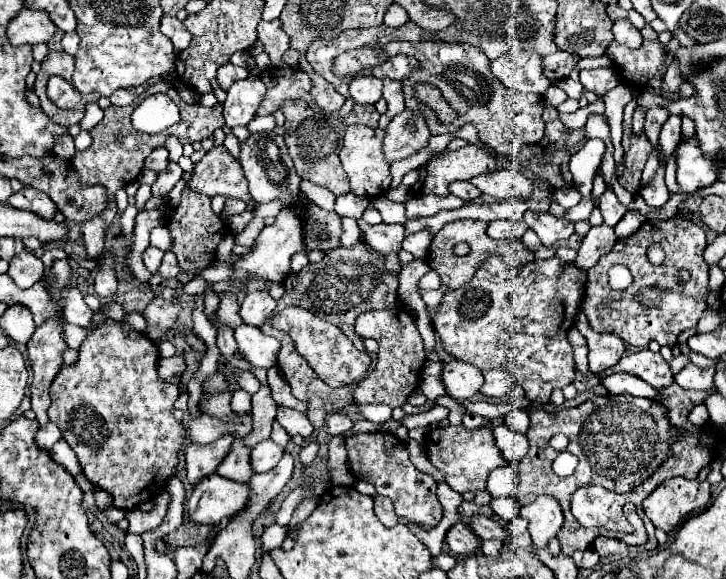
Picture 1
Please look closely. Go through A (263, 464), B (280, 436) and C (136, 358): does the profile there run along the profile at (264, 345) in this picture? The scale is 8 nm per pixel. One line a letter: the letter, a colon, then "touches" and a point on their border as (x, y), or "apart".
A: apart
B: apart
C: apart

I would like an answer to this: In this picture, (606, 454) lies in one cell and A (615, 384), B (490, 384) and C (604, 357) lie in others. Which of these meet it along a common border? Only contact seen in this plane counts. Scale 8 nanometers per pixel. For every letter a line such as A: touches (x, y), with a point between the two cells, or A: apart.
A: touches (633, 394)
B: apart
C: apart

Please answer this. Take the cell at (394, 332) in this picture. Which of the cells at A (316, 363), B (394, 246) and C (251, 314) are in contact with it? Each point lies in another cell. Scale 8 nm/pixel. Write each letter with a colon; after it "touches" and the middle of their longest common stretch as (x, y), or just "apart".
A: touches (362, 378)
B: apart
C: apart

